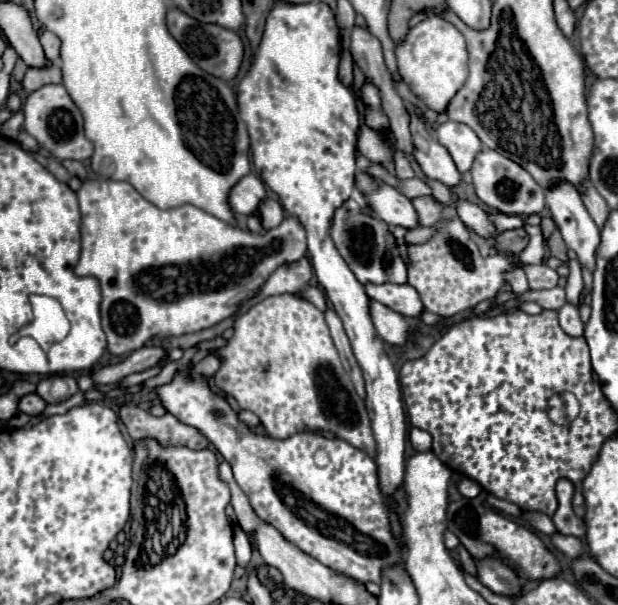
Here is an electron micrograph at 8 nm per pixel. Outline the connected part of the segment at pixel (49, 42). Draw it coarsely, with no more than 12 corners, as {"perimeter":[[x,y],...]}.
{"perimeter":[[44,31],[40,43],[48,61],[60,57],[60,39]]}

